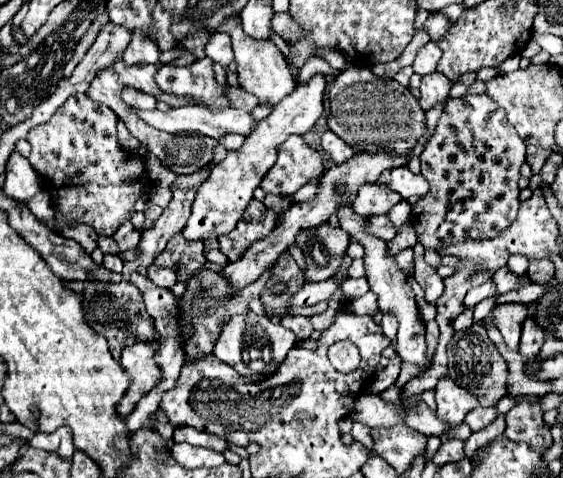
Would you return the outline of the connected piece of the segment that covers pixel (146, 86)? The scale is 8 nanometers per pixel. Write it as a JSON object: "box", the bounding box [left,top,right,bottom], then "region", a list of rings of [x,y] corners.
{"box":[114,63,164,97],"region":[[[114,63],[114,71],[120,77],[120,83],[126,87],[134,87],[142,93],[148,93],[152,97],[160,97],[164,95],[164,91],[160,91],[160,87],[156,87],[154,75],[158,71],[158,65],[134,65],[134,67],[126,67],[124,63]]]}

